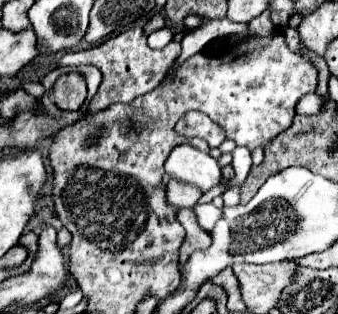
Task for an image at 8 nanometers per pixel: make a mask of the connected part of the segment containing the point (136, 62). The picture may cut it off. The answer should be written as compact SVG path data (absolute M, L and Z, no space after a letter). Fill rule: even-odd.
M130 28L130 30L126 30L126 32L118 34L118 36L102 42L100 46L94 46L94 48L82 50L82 52L68 52L62 58L56 58L54 62L40 64L38 70L34 70L34 66L26 66L18 74L18 78L32 80L32 82L40 82L40 78L50 68L58 68L58 66L66 66L66 64L92 64L104 76L104 80L102 80L96 96L90 102L90 112L100 112L100 110L106 110L114 102L130 102L130 100L134 100L134 96L140 96L140 94L146 94L146 92L154 90L166 78L166 74L172 68L174 60L180 56L180 54L168 54L168 50L180 50L182 52L182 46L180 46L180 42L172 40L166 48L152 50L146 44L144 30L142 28Z

